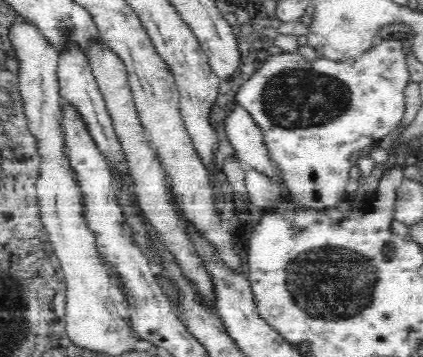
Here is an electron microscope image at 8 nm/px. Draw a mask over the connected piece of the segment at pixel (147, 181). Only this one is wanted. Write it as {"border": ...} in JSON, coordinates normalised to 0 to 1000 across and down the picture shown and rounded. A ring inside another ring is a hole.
{"border":[[[234,132],[220,134],[220,146],[213,148],[210,176],[260,314],[265,342],[270,342],[270,361],[284,389],[284,403],[293,415],[298,451],[307,465],[307,482],[312,482],[317,513],[326,527],[326,560],[331,560],[336,583],[343,585],[345,608],[352,611],[359,630],[369,633],[374,650],[381,653],[383,672],[390,675],[390,683],[400,689],[400,700],[418,720],[421,739],[437,754],[440,768],[454,784],[466,790],[468,807],[487,829],[487,840],[506,852],[496,779],[478,748],[478,734],[470,731],[452,700],[452,686],[433,655],[430,636],[418,622],[411,585],[400,569],[395,527],[390,513],[385,513],[392,504],[392,485],[385,479],[376,443],[369,437],[369,420],[355,409],[357,401],[348,395],[345,373],[333,353],[333,339],[319,308],[319,289],[303,244],[296,193],[258,137],[234,137]]]}

